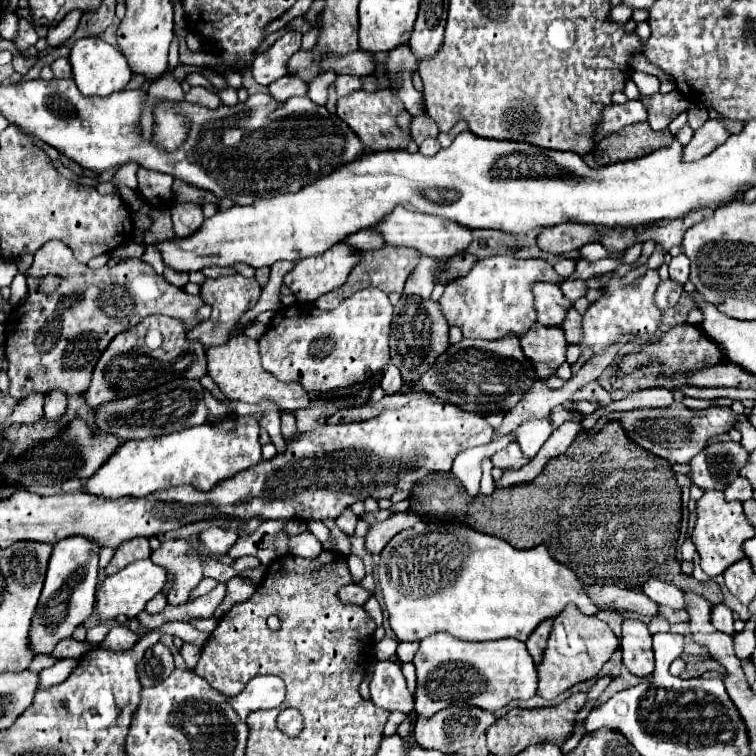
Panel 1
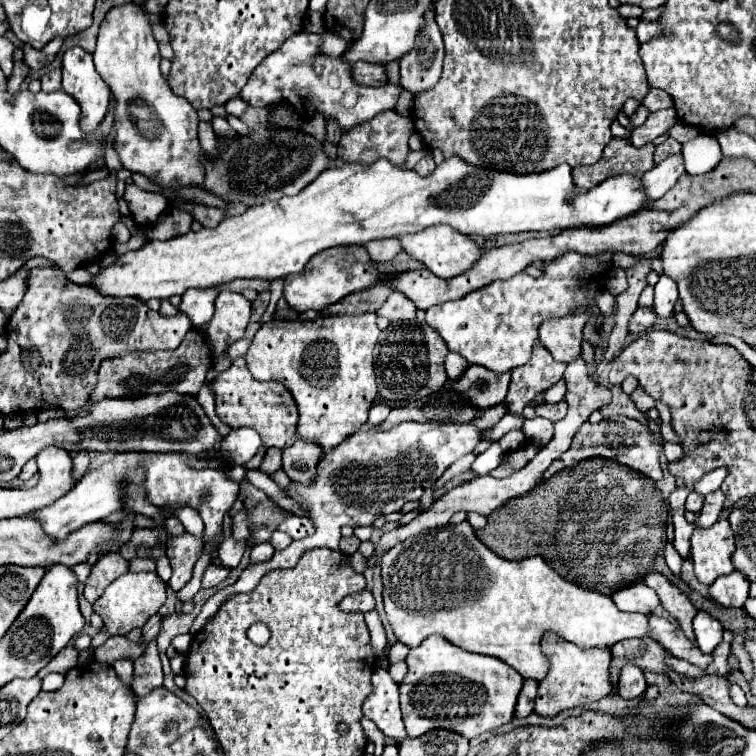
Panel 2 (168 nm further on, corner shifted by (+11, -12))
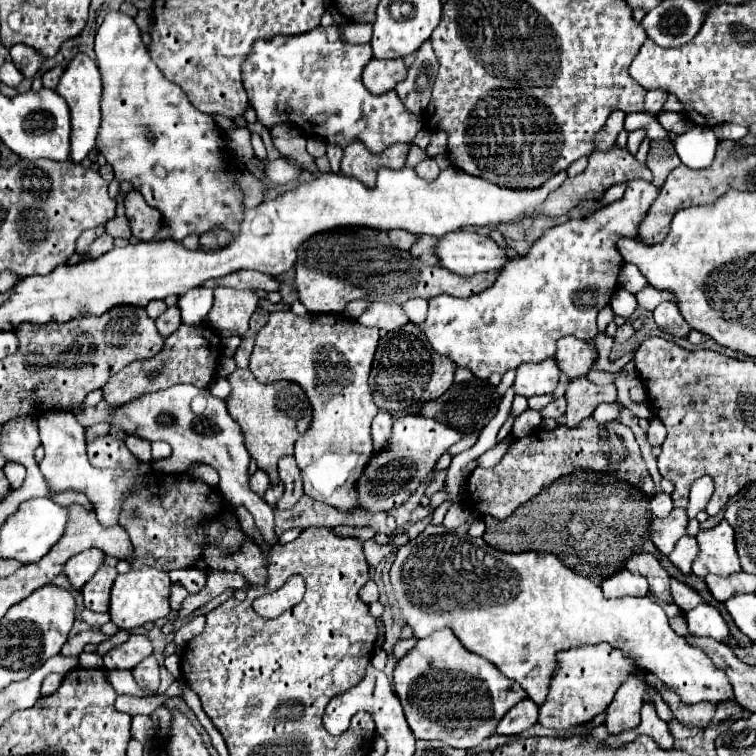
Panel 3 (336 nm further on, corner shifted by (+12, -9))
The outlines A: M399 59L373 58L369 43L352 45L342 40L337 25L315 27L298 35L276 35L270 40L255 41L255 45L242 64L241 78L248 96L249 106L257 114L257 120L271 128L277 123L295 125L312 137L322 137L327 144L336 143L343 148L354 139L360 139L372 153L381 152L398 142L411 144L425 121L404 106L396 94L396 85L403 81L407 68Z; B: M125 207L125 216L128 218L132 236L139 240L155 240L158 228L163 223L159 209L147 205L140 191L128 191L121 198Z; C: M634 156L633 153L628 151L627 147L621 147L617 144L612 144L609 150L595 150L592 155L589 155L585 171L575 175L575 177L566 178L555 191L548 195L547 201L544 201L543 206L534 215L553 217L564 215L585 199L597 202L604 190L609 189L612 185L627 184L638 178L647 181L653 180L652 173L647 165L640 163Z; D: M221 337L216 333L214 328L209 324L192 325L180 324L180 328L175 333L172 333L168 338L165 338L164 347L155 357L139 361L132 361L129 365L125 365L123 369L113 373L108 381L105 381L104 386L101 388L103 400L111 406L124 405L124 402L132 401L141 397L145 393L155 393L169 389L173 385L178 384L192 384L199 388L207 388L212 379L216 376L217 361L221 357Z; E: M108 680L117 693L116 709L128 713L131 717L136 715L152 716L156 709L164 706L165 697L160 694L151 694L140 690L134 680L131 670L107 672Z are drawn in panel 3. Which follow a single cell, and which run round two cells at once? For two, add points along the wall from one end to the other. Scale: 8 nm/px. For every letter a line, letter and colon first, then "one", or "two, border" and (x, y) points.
A: two, border (372, 57), (361, 71), (363, 84), (372, 93), (376, 94), (389, 89), (394, 90)
B: one
C: one
D: one
E: two, border (117, 695), (120, 693), (151, 695)

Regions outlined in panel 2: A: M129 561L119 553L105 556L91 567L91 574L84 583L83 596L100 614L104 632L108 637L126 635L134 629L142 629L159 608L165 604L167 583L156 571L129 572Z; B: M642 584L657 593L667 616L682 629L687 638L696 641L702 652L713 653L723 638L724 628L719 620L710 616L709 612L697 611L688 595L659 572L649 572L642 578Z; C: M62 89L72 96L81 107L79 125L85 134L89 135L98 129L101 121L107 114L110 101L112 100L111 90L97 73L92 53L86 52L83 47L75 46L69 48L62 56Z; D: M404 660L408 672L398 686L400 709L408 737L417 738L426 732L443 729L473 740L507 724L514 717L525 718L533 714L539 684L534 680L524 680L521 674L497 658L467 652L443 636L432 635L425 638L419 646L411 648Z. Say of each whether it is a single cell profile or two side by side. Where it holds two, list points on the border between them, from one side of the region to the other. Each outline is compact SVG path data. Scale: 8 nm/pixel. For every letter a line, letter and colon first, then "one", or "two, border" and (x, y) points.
A: two, border (127, 572), (119, 575), (91, 604)
B: two, border (697, 611), (691, 620), (695, 640)
C: one
D: two, border (524, 680), (517, 696), (513, 712), (514, 716)

